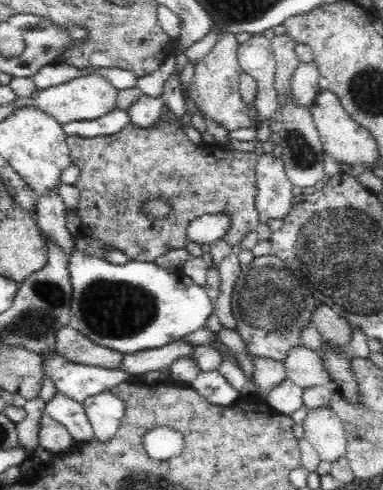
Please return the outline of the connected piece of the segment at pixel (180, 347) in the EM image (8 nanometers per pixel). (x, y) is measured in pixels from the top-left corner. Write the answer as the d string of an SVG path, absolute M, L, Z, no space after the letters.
M181 340L161 346L161 348L126 354L120 369L137 377L151 370L168 370L175 358L190 356L195 352L195 348L197 347L191 345L189 341Z

